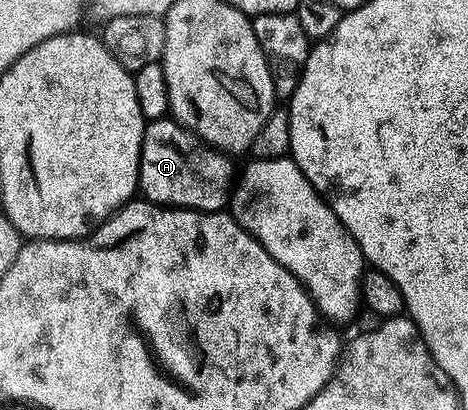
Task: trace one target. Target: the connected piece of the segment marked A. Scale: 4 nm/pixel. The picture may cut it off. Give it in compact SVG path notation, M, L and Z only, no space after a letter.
M173 117L147 121L138 169L141 197L157 206L183 210L225 211L236 182L236 166L234 170L230 162L233 162L231 155L209 146L197 134L175 122Z

